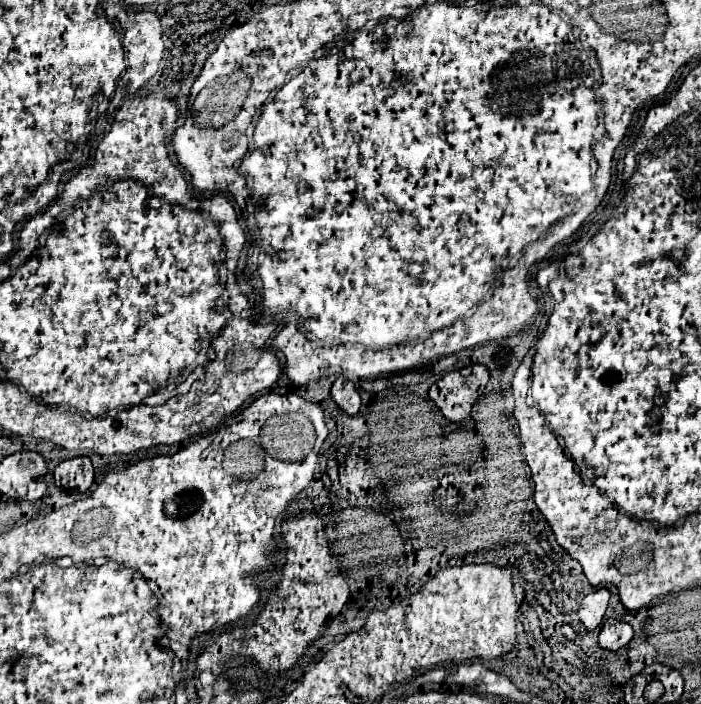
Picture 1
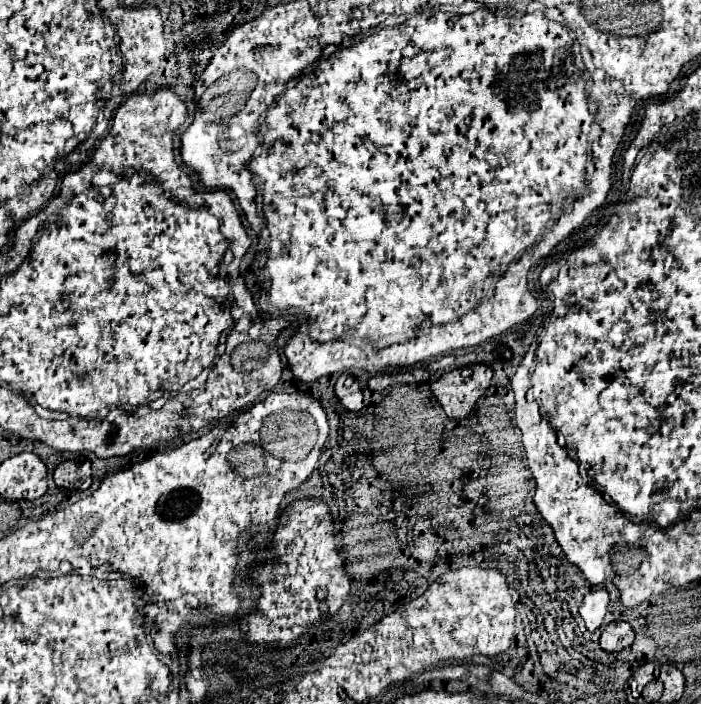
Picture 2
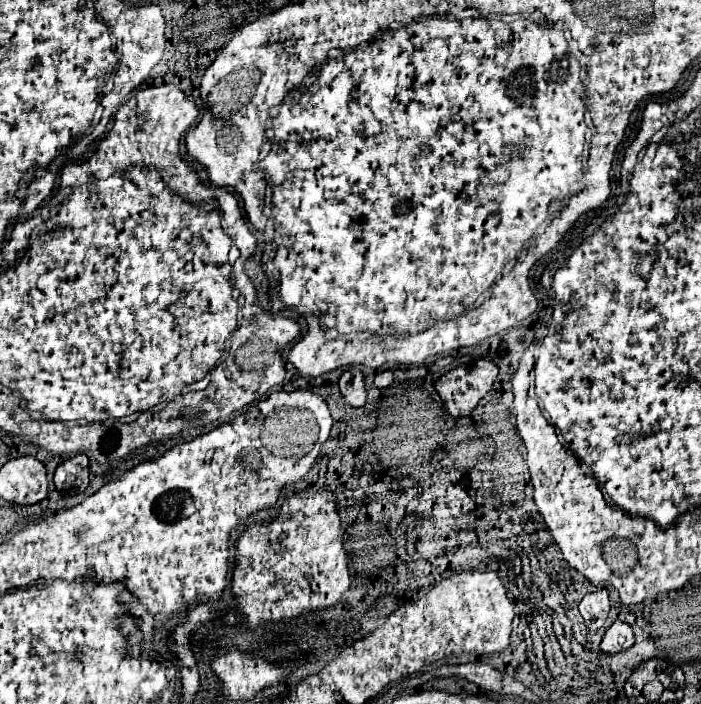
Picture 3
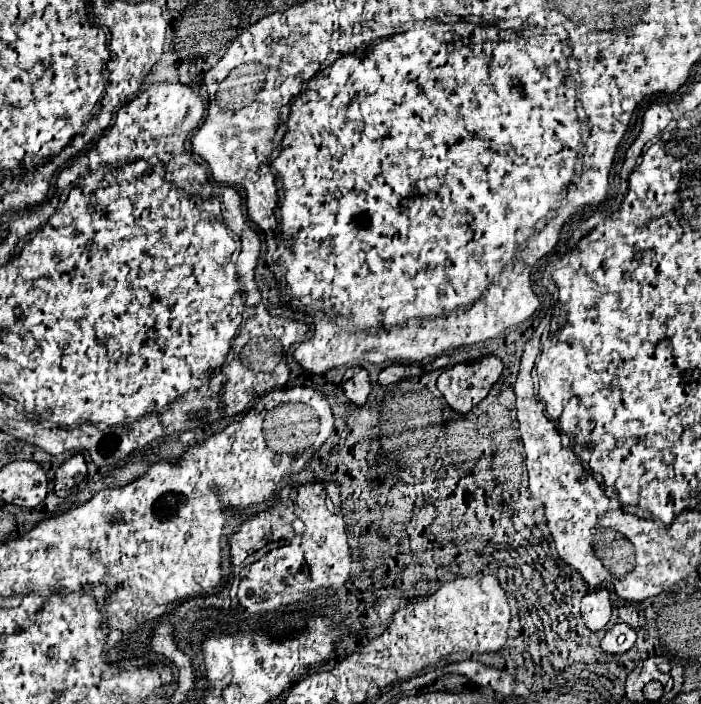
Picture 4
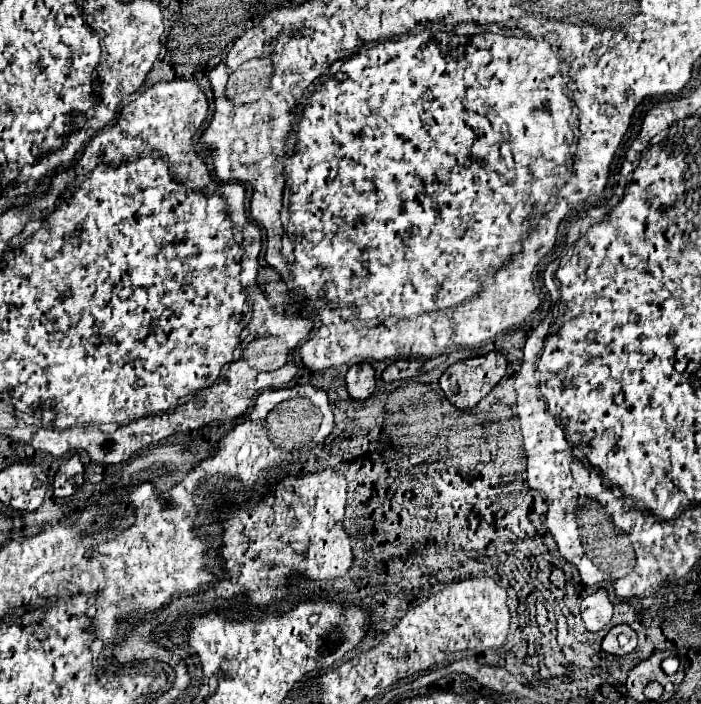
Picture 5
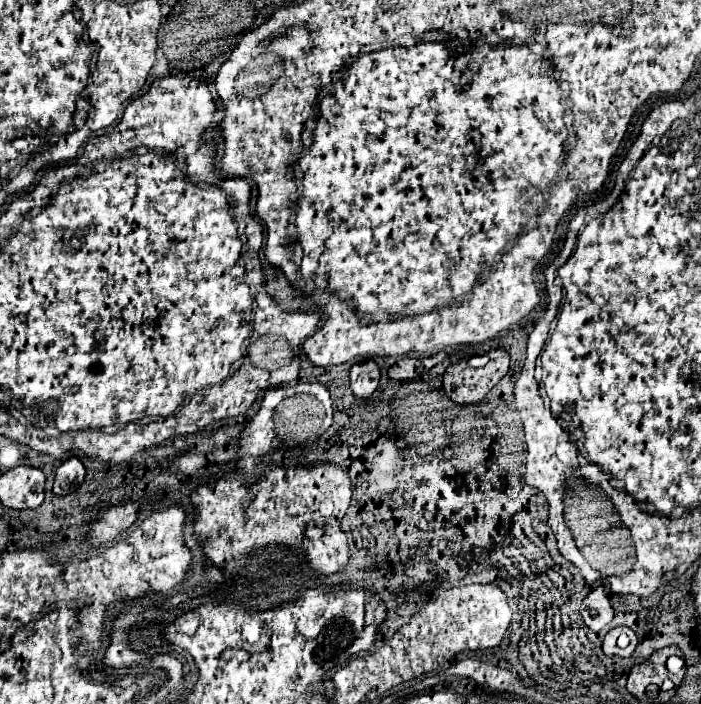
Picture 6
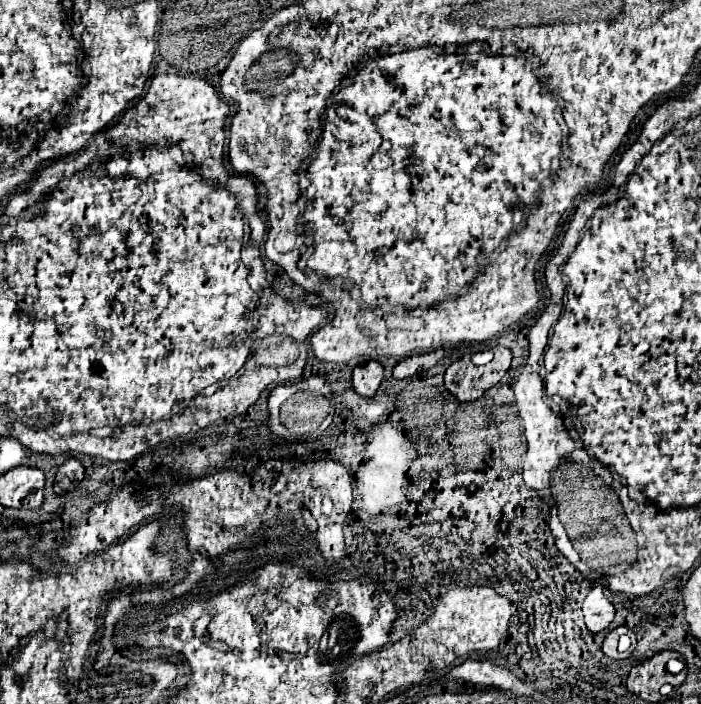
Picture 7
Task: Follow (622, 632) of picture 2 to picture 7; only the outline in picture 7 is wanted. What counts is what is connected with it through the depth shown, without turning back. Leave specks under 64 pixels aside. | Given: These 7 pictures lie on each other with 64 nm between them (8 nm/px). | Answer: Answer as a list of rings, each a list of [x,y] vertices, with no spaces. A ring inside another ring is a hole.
[[[618,626],[618,628],[610,630],[602,644],[602,652],[614,660],[630,658],[634,648],[636,648],[636,636],[626,626]]]

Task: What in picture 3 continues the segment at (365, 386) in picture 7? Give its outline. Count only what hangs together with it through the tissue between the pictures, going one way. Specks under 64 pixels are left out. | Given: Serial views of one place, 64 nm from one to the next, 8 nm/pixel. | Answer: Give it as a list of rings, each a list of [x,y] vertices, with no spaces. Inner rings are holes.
[[[352,368],[352,370],[346,370],[342,376],[340,376],[340,394],[342,398],[354,406],[354,408],[360,408],[364,406],[366,402],[366,388],[364,388],[364,376],[360,370]]]

